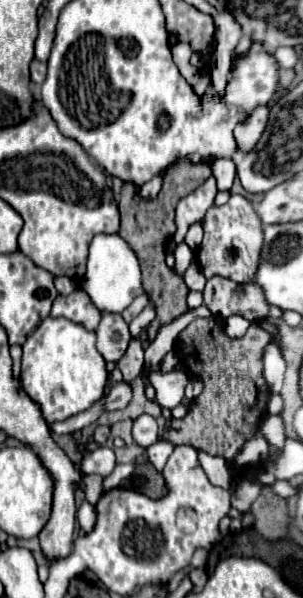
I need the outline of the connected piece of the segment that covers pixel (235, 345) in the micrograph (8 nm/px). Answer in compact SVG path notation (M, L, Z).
M194 319L178 337L176 337L176 351L178 351L178 359L184 365L186 373L198 377L204 383L202 393L194 399L194 405L190 405L186 417L182 421L172 421L170 425L178 431L178 437L166 437L166 441L170 443L188 443L196 449L206 451L208 455L218 455L224 457L230 465L234 465L234 457L240 453L240 449L244 447L244 443L256 433L256 429L260 427L262 415L266 411L268 399L270 399L270 391L268 391L268 383L262 377L262 347L266 343L270 343L270 335L258 325L252 323L250 329L244 333L242 339L230 339L222 325L218 325L216 319Z

